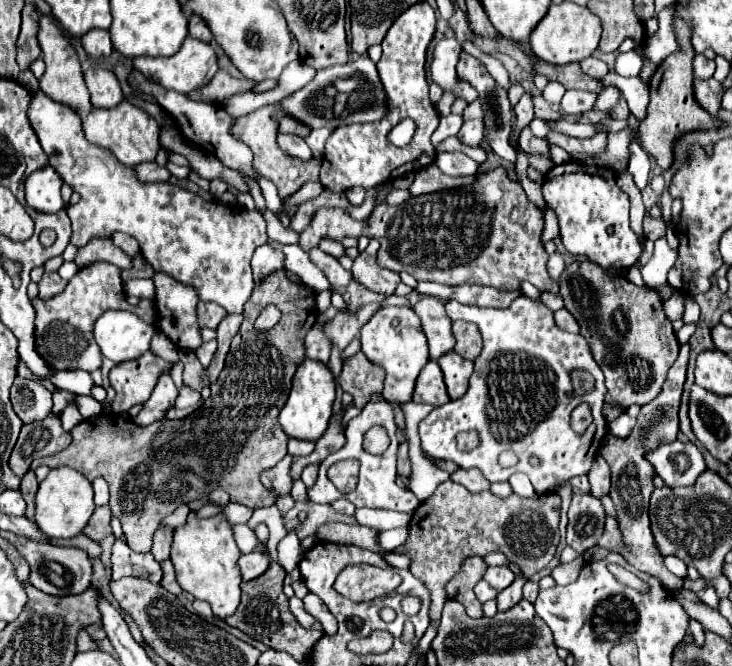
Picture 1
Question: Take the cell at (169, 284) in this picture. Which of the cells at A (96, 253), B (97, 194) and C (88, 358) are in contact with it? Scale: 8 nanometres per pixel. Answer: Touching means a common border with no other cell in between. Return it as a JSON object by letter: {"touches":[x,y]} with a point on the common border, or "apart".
{"A":"apart","B":{"touches":[181,281]},"C":{"touches":[156,312]}}

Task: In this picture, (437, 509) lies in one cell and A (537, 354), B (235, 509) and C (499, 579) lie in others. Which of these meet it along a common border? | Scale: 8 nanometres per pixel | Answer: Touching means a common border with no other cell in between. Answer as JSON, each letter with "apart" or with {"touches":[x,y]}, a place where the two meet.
{"A":{"touches":[545,492]},"B":"apart","C":{"touches":[508,586]}}

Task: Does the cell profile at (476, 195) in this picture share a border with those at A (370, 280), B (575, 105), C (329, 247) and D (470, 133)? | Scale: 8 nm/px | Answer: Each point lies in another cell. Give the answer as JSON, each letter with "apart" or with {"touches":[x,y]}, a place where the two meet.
{"A":{"touches":[376,257]},"B":"apart","C":{"touches":[328,238]},"D":"apart"}

